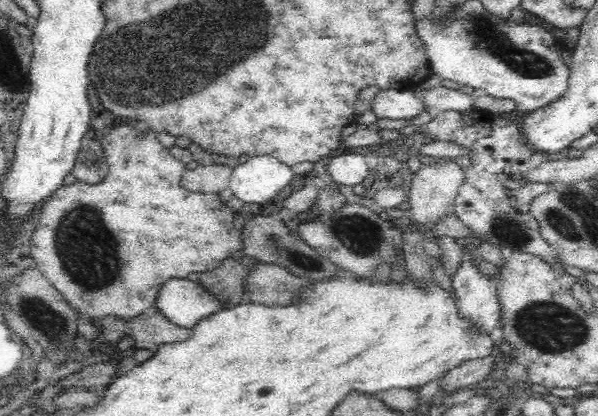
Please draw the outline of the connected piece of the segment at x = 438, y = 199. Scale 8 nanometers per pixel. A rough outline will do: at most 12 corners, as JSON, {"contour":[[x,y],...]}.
{"contour":[[448,157],[421,164],[407,218],[431,230],[454,214],[465,170]]}

